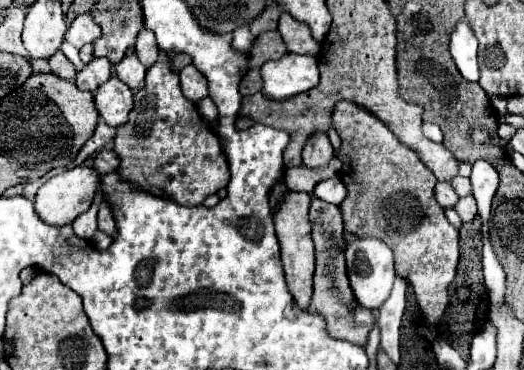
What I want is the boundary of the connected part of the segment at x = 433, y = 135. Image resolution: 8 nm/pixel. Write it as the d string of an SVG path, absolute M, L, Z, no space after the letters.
M424 123L424 125L422 125L422 133L424 133L430 141L434 141L434 143L442 143L442 131L440 131L438 125L434 125L434 123Z

